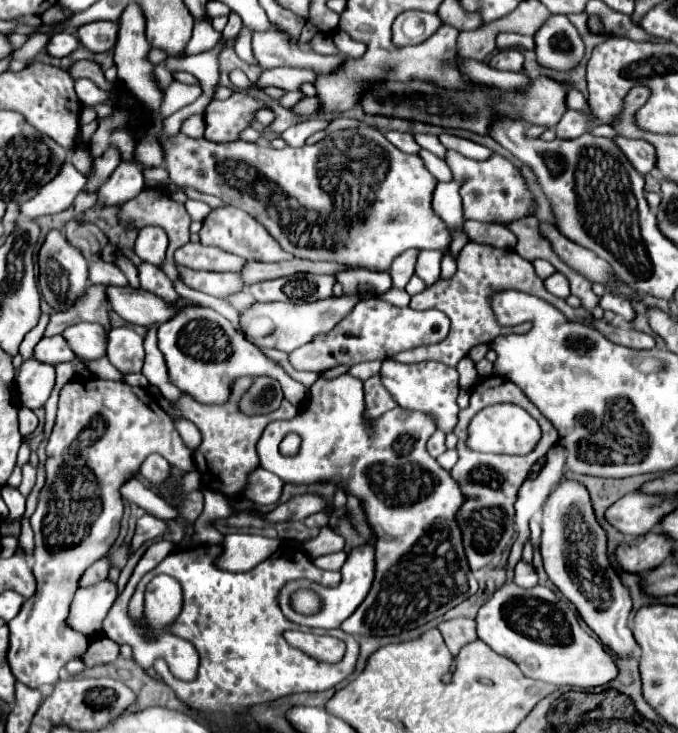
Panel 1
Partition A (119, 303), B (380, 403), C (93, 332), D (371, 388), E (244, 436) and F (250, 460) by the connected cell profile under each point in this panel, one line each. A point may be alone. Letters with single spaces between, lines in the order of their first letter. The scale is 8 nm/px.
A
B D
C
E F

